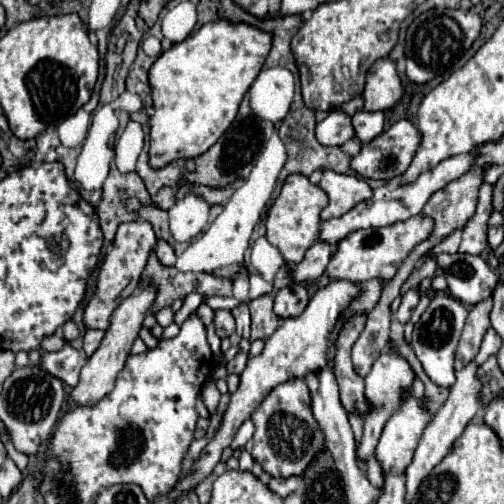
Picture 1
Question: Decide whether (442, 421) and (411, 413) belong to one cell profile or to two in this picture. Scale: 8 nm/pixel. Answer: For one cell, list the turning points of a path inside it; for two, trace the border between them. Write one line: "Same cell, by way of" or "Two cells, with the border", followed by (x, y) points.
Two cells, with the border (405, 473), (407, 466), (409, 466), (410, 461), (413, 459), (419, 440), (421, 439), (421, 436), (423, 435), (425, 428), (433, 419), (433, 416)

